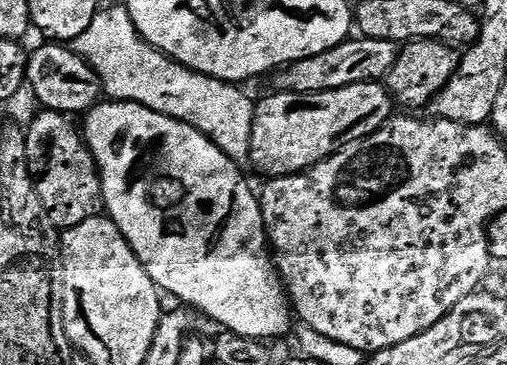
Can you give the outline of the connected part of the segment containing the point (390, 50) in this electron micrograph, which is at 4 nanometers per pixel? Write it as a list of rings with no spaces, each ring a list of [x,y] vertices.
[[[348,37],[344,43],[325,53],[305,57],[301,61],[289,63],[286,67],[276,70],[273,75],[275,78],[274,90],[288,95],[308,95],[309,93],[341,89],[345,85],[383,81],[391,72],[399,52],[400,48],[389,41]]]

